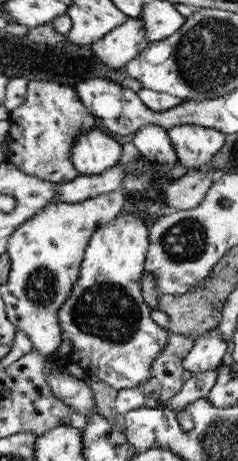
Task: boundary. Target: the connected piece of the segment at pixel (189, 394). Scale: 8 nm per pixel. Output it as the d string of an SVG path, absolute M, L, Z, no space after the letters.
M217 370L192 374L185 385L179 389L177 395L173 395L163 407L177 410L177 415L180 421L184 422L185 429L191 430L193 428L193 421L191 415L185 411L185 406L189 406L195 400L206 399L215 381L217 381Z

